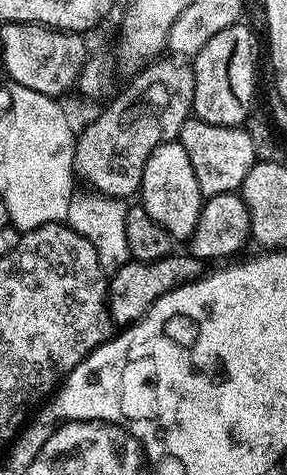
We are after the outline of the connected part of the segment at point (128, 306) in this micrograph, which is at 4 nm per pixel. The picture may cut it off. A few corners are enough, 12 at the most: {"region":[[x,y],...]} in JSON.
{"region":[[174,252],[123,264],[108,279],[109,315],[124,328],[155,300],[202,277]]}

